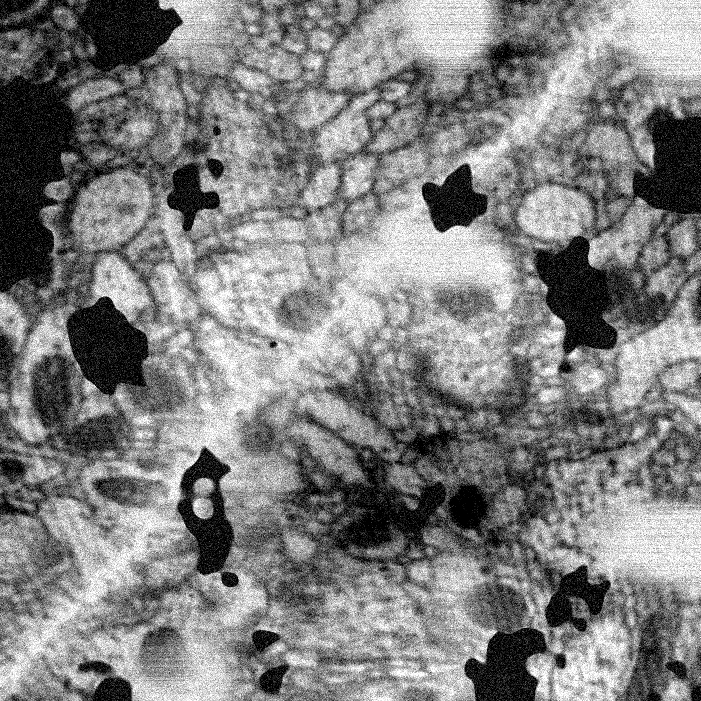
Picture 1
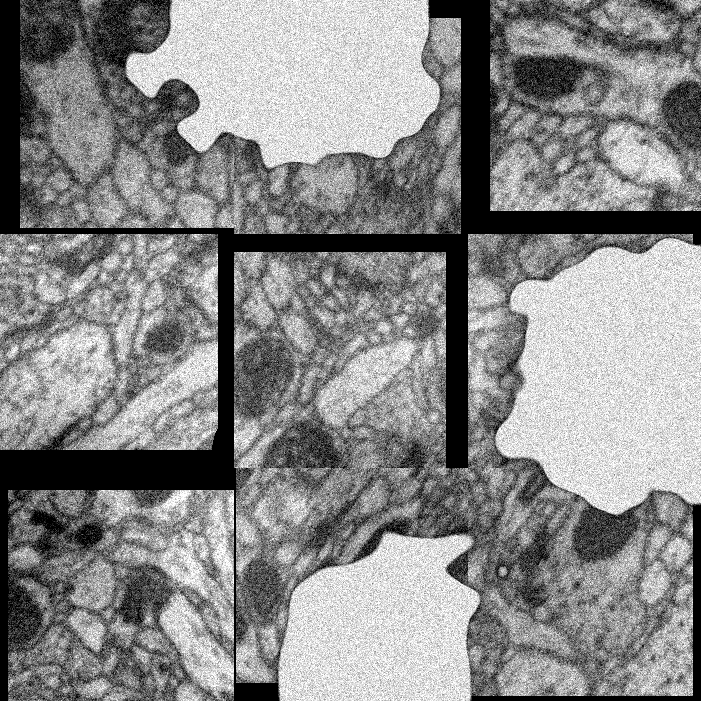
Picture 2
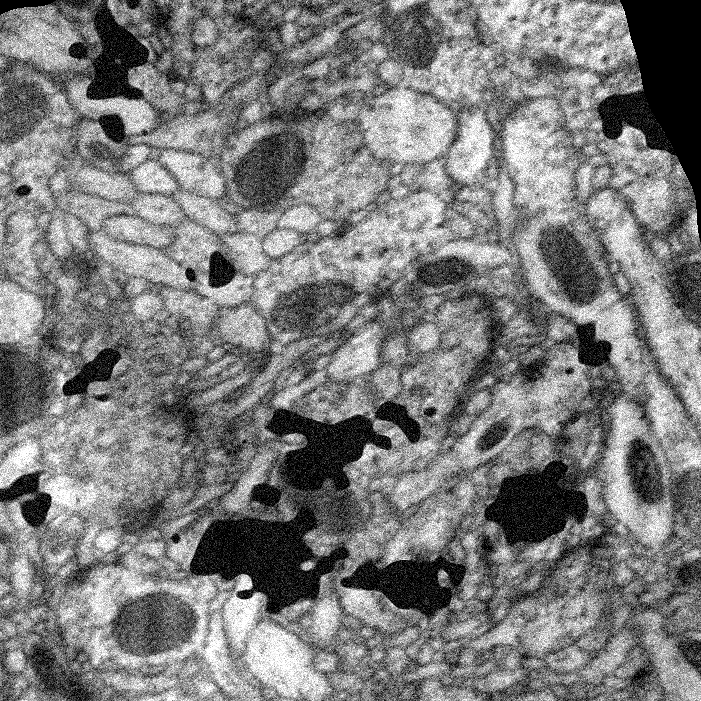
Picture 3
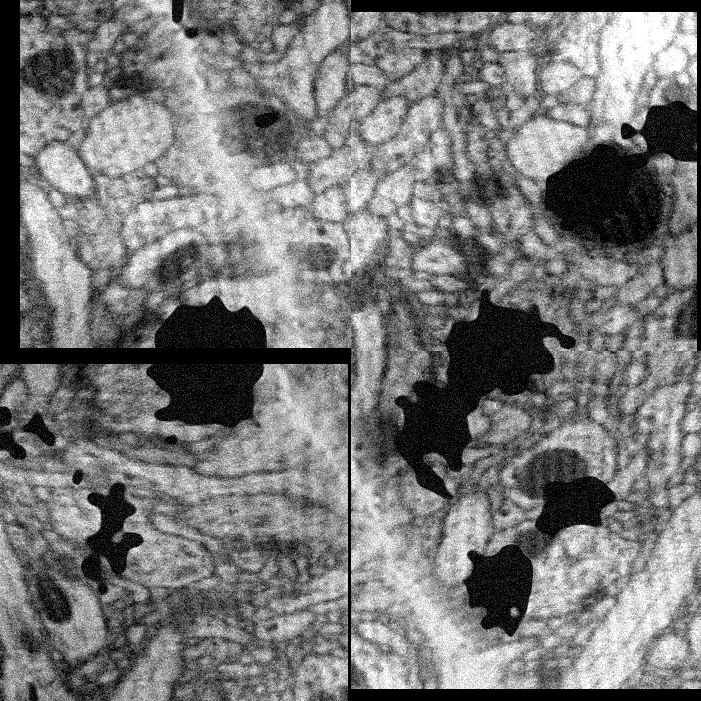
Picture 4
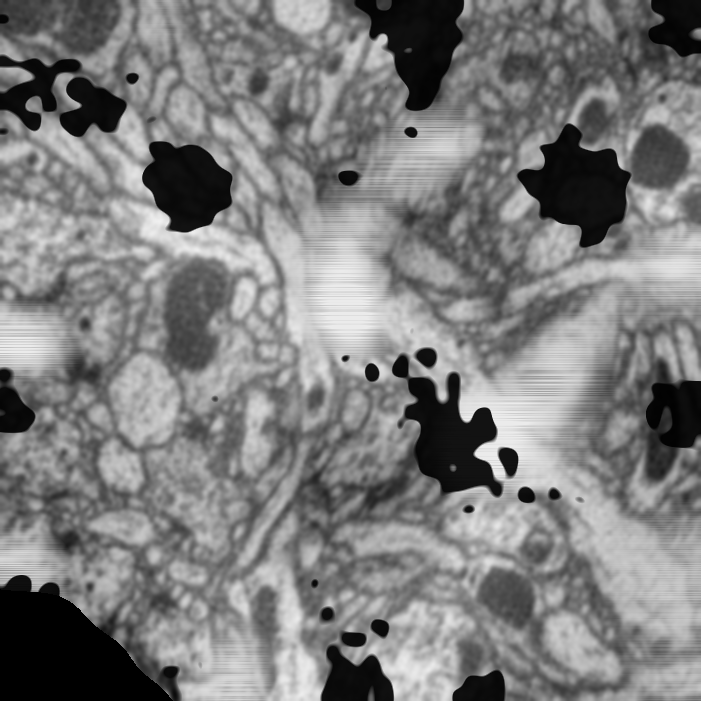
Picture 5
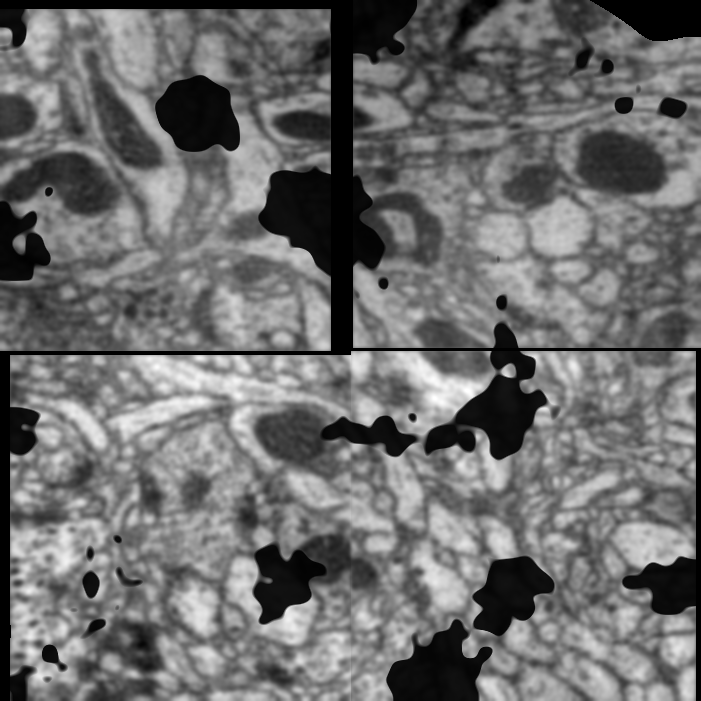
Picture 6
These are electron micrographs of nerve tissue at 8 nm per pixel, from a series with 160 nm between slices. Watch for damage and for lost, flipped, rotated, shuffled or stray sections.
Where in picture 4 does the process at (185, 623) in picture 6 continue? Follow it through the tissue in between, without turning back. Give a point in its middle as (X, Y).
(61, 167)

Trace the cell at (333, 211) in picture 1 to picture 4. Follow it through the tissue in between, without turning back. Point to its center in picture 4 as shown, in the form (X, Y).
(340, 119)

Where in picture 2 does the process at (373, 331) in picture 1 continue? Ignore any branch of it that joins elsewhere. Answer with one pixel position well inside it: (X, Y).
(279, 283)

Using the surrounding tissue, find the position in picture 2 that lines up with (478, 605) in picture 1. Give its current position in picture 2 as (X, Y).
(132, 602)

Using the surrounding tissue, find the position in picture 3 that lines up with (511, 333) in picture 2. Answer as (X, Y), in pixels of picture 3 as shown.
(23, 529)

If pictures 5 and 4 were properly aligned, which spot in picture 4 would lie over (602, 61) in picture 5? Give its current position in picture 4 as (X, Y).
(614, 463)

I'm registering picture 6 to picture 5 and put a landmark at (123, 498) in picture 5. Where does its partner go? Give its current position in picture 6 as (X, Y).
(149, 562)

